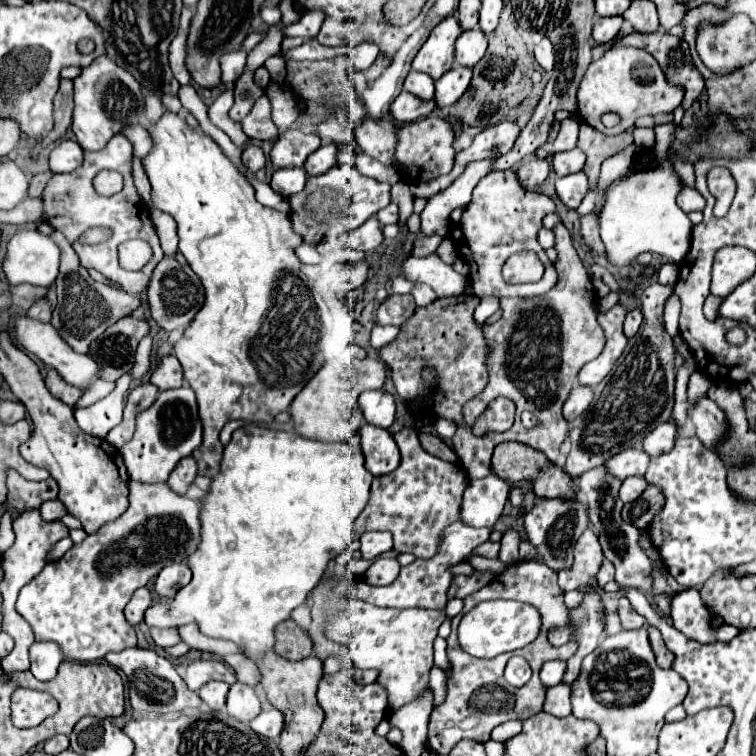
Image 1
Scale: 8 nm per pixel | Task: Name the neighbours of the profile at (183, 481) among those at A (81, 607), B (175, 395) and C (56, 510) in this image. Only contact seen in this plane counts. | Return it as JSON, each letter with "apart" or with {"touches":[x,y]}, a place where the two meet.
{"A":{"touches":[173,490]},"B":{"touches":[176,465]},"C":"apart"}

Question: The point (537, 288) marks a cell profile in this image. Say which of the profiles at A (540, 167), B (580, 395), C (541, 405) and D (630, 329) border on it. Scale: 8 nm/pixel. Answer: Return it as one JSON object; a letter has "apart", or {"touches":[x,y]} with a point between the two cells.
{"A":{"touches":[522,185]},"B":"apart","C":{"touches":[536,295]},"D":"apart"}

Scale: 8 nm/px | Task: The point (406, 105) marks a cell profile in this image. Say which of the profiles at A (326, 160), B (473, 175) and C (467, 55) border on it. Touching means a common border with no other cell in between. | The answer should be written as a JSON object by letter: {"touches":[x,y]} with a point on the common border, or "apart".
{"A":"apart","B":"apart","C":"apart"}

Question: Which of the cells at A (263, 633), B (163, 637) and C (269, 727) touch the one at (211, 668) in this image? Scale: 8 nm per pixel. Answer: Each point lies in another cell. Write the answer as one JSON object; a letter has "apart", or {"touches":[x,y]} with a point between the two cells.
{"A":"apart","B":"apart","C":"apart"}

